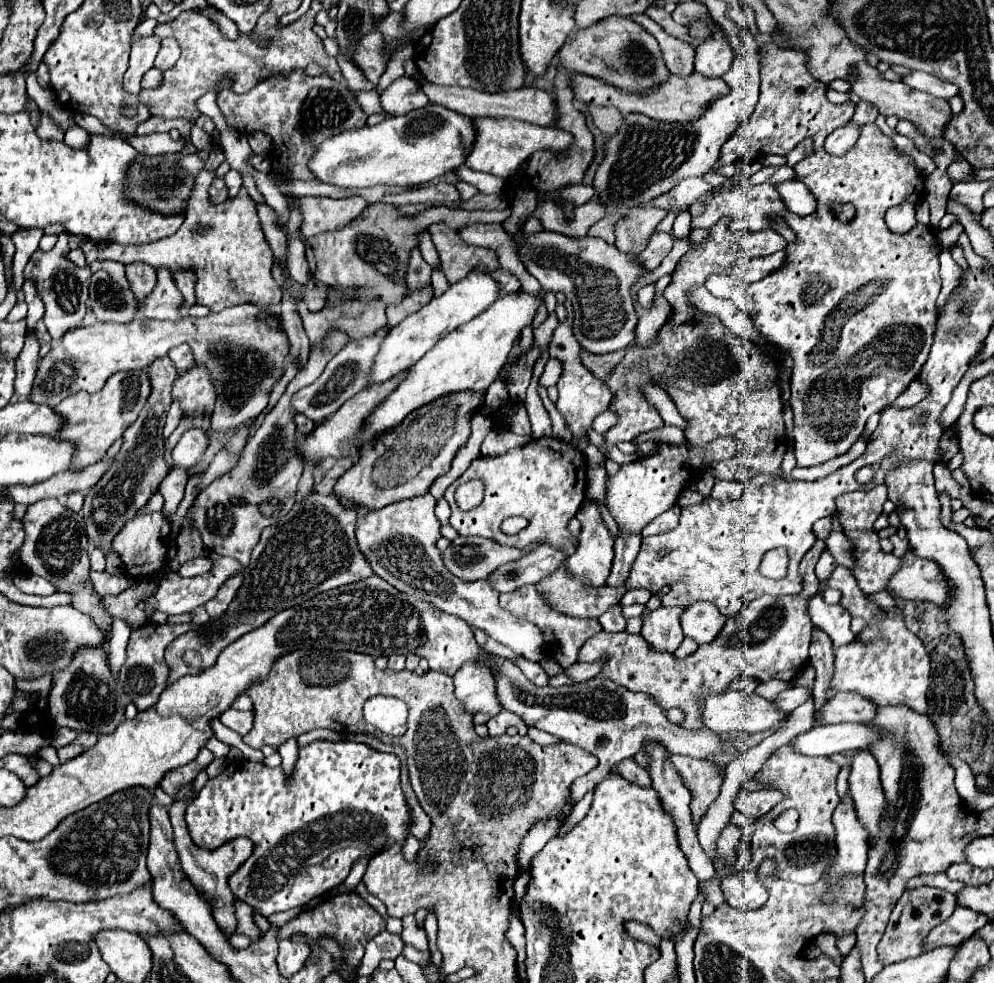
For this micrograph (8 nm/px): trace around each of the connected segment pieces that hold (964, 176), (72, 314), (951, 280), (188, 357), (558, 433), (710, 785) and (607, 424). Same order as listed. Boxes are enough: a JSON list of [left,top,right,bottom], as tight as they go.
[[949,160,973,182],[25,234,91,340],[935,240,963,310],[167,344,195,376],[537,386,572,443],[671,756,723,822],[593,412,615,434]]

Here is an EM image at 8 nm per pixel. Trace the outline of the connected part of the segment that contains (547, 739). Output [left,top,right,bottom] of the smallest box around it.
[527,726,559,745]

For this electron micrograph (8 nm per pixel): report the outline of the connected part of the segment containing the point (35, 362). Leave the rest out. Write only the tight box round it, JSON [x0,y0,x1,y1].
[15,330,39,400]

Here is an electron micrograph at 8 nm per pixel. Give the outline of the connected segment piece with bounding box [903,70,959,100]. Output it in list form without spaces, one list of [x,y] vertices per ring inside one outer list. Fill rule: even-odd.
[[[915,70],[915,72],[911,72],[909,76],[903,76],[903,82],[909,84],[911,88],[921,90],[921,92],[927,92],[927,94],[931,94],[931,96],[935,96],[935,98],[949,100],[949,98],[953,98],[953,96],[959,96],[959,88],[957,88],[955,84],[943,82],[943,80],[927,74],[927,72]]]

